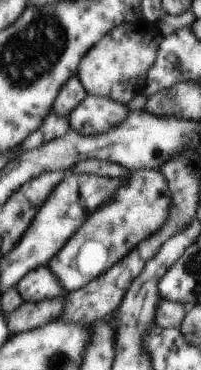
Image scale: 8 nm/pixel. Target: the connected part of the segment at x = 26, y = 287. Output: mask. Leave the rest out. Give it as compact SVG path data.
M46 266L34 268L23 277L16 288L23 302L60 298L66 293L61 282Z

